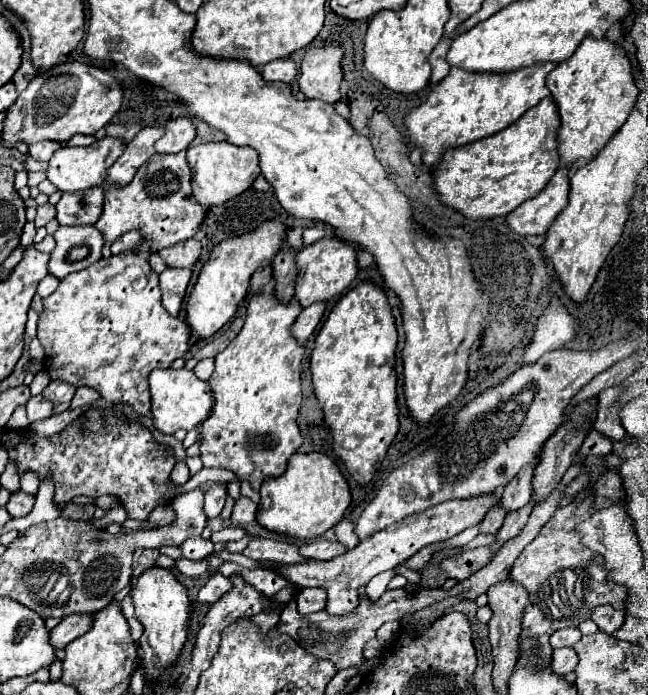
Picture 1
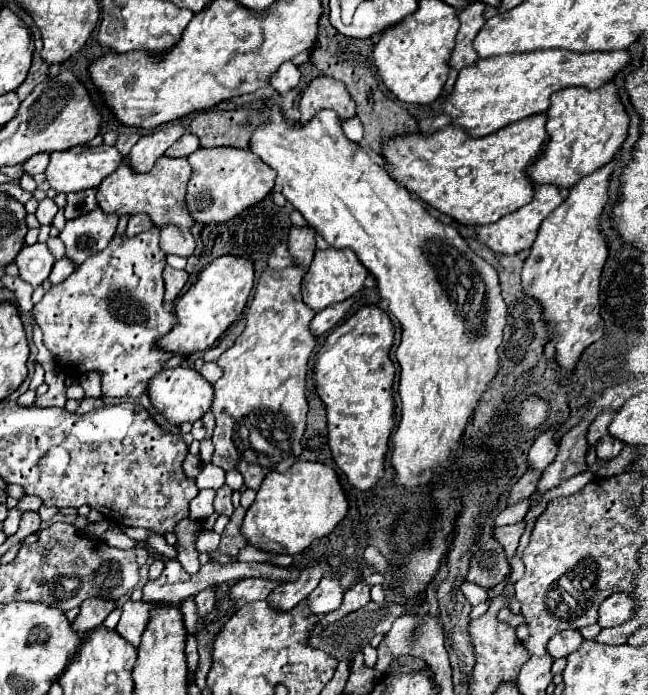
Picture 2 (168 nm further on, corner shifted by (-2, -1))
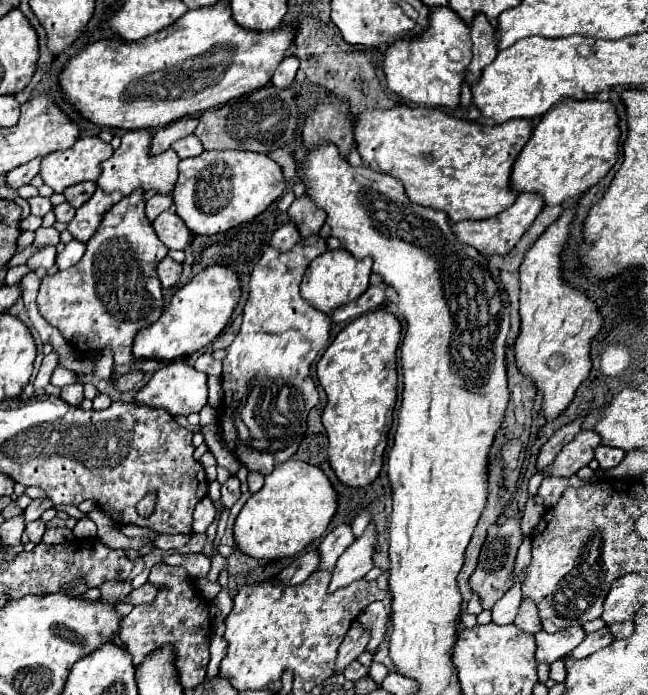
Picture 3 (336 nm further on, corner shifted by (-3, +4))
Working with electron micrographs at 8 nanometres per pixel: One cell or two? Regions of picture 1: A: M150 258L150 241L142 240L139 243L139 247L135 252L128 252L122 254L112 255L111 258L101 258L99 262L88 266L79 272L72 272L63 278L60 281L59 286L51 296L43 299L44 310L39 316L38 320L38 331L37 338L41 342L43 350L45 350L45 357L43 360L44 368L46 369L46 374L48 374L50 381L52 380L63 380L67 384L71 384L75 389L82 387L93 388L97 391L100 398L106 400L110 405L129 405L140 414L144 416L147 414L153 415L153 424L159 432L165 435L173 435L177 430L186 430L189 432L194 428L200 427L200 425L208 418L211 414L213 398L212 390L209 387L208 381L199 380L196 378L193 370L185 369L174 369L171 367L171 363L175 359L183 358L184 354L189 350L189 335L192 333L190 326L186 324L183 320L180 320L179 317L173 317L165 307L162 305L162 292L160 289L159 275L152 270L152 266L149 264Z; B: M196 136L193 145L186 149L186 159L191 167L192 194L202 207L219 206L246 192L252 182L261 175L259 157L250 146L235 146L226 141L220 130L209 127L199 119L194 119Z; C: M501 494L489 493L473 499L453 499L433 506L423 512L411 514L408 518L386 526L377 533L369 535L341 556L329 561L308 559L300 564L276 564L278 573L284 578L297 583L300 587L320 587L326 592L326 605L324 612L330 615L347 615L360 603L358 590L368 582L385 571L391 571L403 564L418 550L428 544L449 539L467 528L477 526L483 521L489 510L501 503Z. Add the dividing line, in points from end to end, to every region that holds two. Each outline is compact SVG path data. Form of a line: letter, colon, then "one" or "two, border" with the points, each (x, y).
A: two, border (170, 367), (156, 368), (147, 376), (150, 412)
B: two, border (225, 141), (215, 140), (193, 144)
C: one

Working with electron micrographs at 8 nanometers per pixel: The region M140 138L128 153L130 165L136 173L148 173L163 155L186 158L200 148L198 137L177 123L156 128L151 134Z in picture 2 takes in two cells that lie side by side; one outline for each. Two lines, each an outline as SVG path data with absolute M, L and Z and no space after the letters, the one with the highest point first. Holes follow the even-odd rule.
M170 123L160 128L156 128L154 132L140 137L133 148L130 150L128 157L130 165L136 173L148 173L151 171L153 164L159 157L163 157L164 153L182 138L187 132L184 125Z
M185 132L178 142L173 143L169 149L164 153L167 157L181 158L189 157L192 153L195 153L200 148L200 142L196 135L190 132Z

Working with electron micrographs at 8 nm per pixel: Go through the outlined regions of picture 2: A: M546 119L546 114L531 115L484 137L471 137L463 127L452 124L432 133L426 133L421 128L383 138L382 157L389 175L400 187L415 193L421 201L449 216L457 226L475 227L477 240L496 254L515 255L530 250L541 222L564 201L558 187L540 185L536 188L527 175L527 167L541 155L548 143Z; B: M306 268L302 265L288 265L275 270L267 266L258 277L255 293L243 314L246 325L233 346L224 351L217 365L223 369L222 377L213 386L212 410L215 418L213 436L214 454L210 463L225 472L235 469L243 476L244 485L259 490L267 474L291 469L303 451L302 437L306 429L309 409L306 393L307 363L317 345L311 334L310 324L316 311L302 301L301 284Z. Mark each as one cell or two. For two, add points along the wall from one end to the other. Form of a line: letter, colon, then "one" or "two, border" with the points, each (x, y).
A: two, border (535, 187), (531, 200), (497, 220), (475, 227)
B: one

